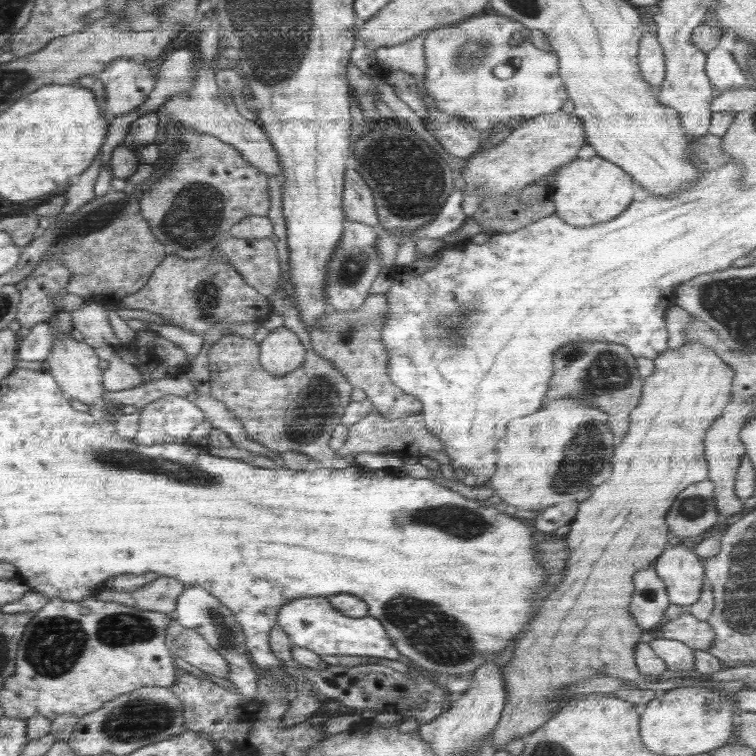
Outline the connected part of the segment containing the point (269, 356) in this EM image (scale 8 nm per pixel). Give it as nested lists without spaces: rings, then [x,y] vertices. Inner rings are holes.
[[[279,327],[259,344],[259,363],[262,369],[276,377],[294,373],[302,367],[306,348],[296,333],[287,327]]]

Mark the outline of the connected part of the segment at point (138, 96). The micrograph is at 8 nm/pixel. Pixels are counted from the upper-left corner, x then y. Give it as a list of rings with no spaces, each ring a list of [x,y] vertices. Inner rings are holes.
[[[122,57],[110,62],[104,72],[96,74],[98,80],[102,82],[106,96],[105,111],[110,117],[122,116],[137,109],[149,98],[156,84],[149,67],[144,61],[133,58]]]

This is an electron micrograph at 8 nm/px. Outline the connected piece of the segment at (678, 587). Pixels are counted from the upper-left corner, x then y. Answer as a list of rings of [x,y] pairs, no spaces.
[[[692,545],[669,546],[653,564],[658,578],[664,581],[668,601],[674,605],[694,605],[706,581],[706,560],[698,557]]]

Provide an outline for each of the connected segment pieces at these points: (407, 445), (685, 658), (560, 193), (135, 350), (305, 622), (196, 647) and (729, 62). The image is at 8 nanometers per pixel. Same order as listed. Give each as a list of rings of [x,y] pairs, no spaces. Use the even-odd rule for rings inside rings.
[[[375,410],[363,416],[356,424],[349,426],[349,433],[344,444],[335,451],[339,456],[348,460],[354,459],[360,453],[381,453],[384,448],[394,450],[397,456],[410,461],[418,457],[429,456],[439,463],[451,464],[451,458],[443,449],[443,442],[434,436],[426,427],[423,421],[423,414],[407,415],[406,418],[384,418]]]
[[[653,635],[648,637],[651,649],[666,663],[671,676],[685,675],[694,670],[695,658],[693,649],[677,640],[657,639]]]
[[[600,156],[590,160],[577,158],[557,170],[550,181],[555,214],[574,227],[593,226],[617,218],[629,208],[636,187],[631,174]]]
[[[148,329],[136,332],[134,342],[126,349],[136,356],[135,368],[150,381],[182,374],[188,360],[187,352],[175,342]]]
[[[296,598],[292,602],[286,602],[286,606],[282,606],[277,614],[277,626],[288,635],[294,647],[314,651],[320,656],[348,655],[394,660],[401,655],[393,640],[386,636],[386,630],[377,618],[368,615],[350,618],[334,609],[329,604],[329,598]]]
[[[172,612],[170,626],[166,630],[166,645],[174,657],[184,659],[188,664],[196,666],[204,673],[214,674],[218,678],[226,678],[228,661],[207,644],[206,640],[194,630],[180,626],[177,614]]]
[[[713,48],[706,53],[705,73],[716,92],[730,91],[730,89],[744,88],[751,83],[734,61],[734,57],[724,48]]]

